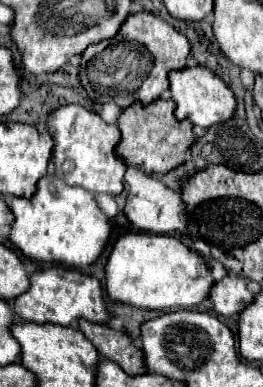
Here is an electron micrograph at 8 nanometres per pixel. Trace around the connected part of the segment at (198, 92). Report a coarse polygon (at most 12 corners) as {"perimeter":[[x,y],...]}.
{"perimeter":[[208,68],[168,74],[176,120],[210,128],[234,114],[232,90]]}

